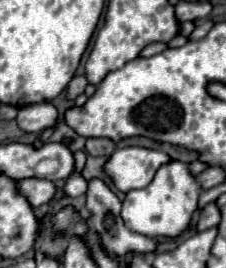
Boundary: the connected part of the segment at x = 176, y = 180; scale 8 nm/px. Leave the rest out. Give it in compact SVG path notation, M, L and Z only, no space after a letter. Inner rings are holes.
M177 160L161 166L149 186L141 190L131 190L123 200L121 216L125 220L125 226L131 232L137 232L149 238L159 238L159 236L175 238L189 226L191 216L199 204L199 194L201 194L201 188L195 176L189 174L187 164Z

